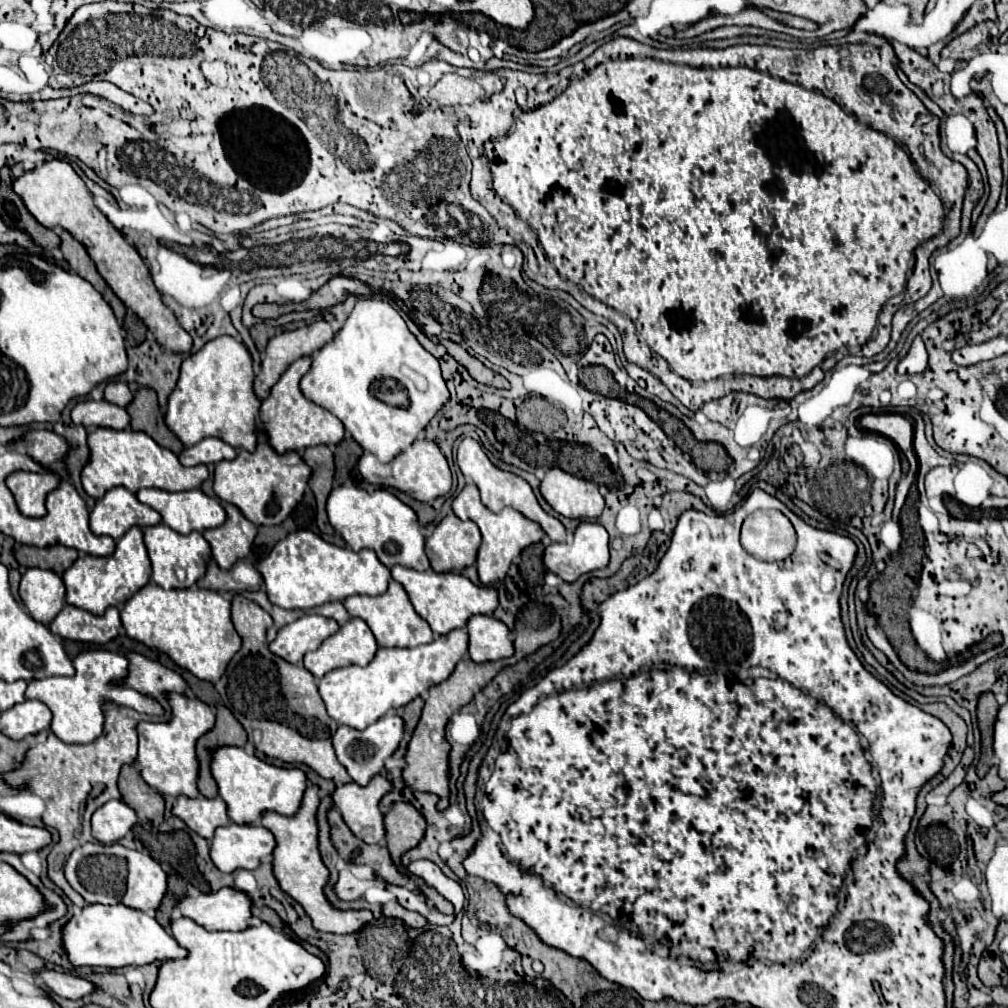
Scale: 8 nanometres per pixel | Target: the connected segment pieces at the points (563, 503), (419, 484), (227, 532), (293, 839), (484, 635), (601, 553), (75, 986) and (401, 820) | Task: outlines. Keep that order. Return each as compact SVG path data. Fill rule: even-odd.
M552 467L540 483L542 497L554 511L572 519L596 519L604 509L598 485Z
M428 439L414 441L410 449L406 449L404 453L400 453L398 457L394 457L394 461L390 461L386 465L380 463L372 453L364 453L360 463L358 463L358 469L360 469L360 475L368 483L394 487L394 489L404 491L408 495L412 495L412 491L414 491L414 499L424 501L424 503L446 495L450 491L450 485L452 485L452 475L450 475L450 467L446 463L446 457L442 455L440 447Z
M226 505L224 509L228 513L226 523L208 529L202 535L210 543L212 557L220 569L230 569L238 559L244 559L250 553L256 539L256 525L248 521L236 505Z
M308 785L306 793L304 793L302 807L294 817L282 817L272 811L264 813L262 825L274 833L276 843L278 843L274 849L274 875L276 875L282 891L286 891L290 897L294 897L304 907L304 911L308 913L308 917L312 919L312 923L318 931L342 933L342 935L356 933L364 925L368 925L374 919L374 915L368 909L342 911L342 909L336 909L328 903L328 899L324 895L324 885L330 879L330 871L324 865L322 857L320 857L320 849L318 849L318 821L316 821L318 807L320 807L318 787Z
M474 615L468 621L470 657L476 663L496 661L514 655L514 643L510 641L510 629L492 615Z
M582 521L578 525L572 543L552 543L544 551L546 569L568 583L588 571L604 569L608 561L608 531L592 521Z
M42 969L36 973L38 979L42 979L42 983L54 991L56 995L60 997L66 997L66 999L80 999L88 993L94 991L94 985L88 983L86 979L80 979L76 975L70 975L70 973L60 973L60 971L48 971L48 969Z
M394 803L386 815L386 843L392 859L400 859L406 851L418 847L424 839L426 819L410 803Z

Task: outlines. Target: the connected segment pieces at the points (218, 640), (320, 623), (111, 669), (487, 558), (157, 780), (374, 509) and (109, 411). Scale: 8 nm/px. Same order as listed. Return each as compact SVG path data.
M150 581L126 601L120 617L128 637L150 649L164 651L176 665L210 683L222 677L230 659L240 649L240 637L230 621L230 601L210 589L166 590Z
M302 615L290 625L284 625L276 639L270 643L270 651L288 663L300 663L304 653L318 649L320 643L338 631L334 619L322 615Z
M94 649L80 653L74 659L76 675L74 677L46 677L38 681L30 681L26 689L26 699L38 699L46 703L52 711L52 731L64 743L90 743L100 737L104 727L102 701L116 701L126 707L136 709L138 713L148 715L164 715L164 707L152 699L150 695L138 693L136 689L124 687L124 679L128 673L128 659L122 653L112 653L104 649Z
M466 485L462 489L462 493L454 499L452 503L452 509L456 513L456 517L460 519L470 519L474 521L478 527L480 527L480 533L482 533L482 545L480 545L480 551L478 551L478 575L480 575L480 581L484 585L494 585L494 583L502 583L504 577L506 577L506 571L510 567L510 563L518 559L522 553L522 549L534 545L534 543L540 543L546 535L542 531L542 527L530 519L526 519L522 513L518 513L516 509L510 509L506 507L504 511L500 513L492 513L490 509L486 509L480 501L480 493L478 493L478 487L476 485Z
M178 693L170 695L170 707L172 707L172 723L146 723L142 721L138 725L138 737L140 737L140 749L138 749L138 767L144 777L144 781L154 787L162 795L178 797L200 797L198 791L198 755L196 755L196 743L202 735L206 735L216 721L214 709L198 699L184 697Z
M342 485L332 489L326 511L332 527L344 537L350 549L374 549L386 567L404 565L416 571L426 571L430 567L430 561L424 553L424 535L420 533L416 513L390 491L378 489L368 493L354 485Z
M82 401L72 409L72 421L86 429L94 427L110 427L110 429L126 429L130 417L126 409L116 407L108 401Z

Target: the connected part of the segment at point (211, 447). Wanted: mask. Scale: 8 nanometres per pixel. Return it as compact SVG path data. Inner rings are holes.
M208 437L208 439L202 439L200 443L192 445L192 447L186 447L182 453L180 453L180 463L182 465L208 465L208 463L218 463L222 459L234 459L238 453L234 447L230 447L228 443L220 441L220 439L214 439L214 437Z

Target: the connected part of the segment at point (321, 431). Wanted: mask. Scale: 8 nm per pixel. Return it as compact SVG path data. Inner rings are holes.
M300 357L298 361L294 361L288 367L288 371L280 377L280 381L272 387L270 397L262 401L260 419L270 437L270 445L278 453L304 451L314 445L338 445L344 437L342 421L336 415L332 415L330 411L326 411L324 407L306 399L304 393L300 391L300 379L310 369L310 365L312 365L312 357Z

